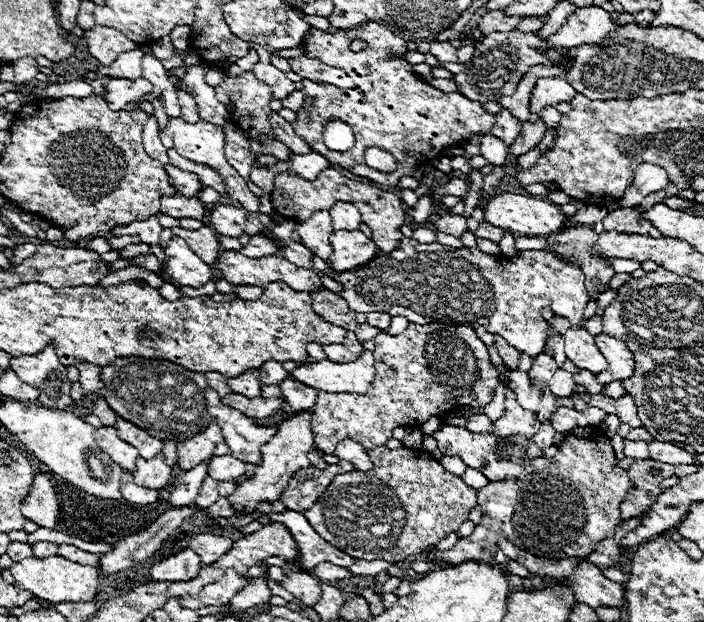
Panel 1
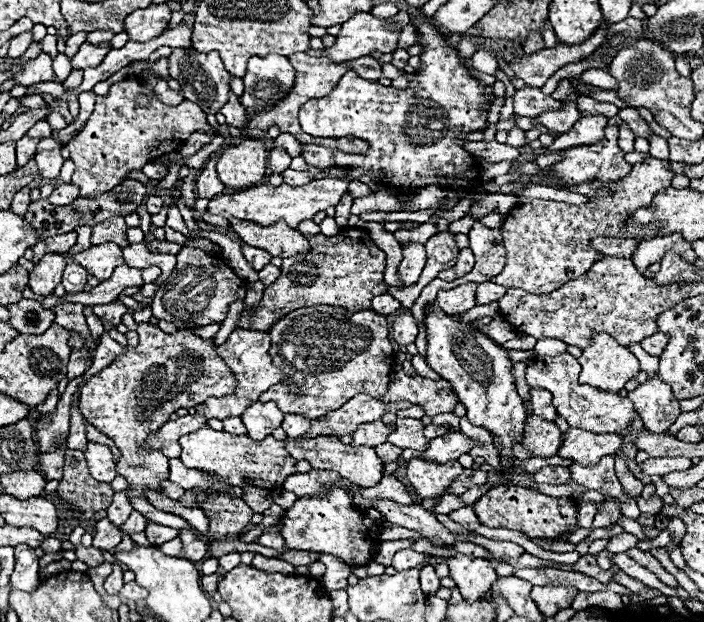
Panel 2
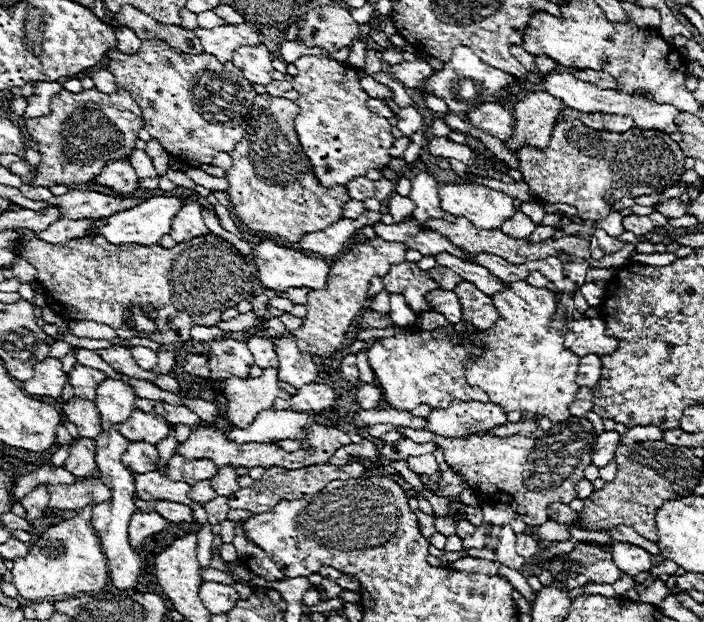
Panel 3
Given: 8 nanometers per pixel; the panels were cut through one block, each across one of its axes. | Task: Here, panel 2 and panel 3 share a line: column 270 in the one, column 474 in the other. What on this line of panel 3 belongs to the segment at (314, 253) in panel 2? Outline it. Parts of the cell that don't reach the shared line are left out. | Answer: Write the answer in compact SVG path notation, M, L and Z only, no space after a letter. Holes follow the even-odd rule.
M462 280L454 288L454 294L458 296L460 306L462 306L462 318L466 322L474 324L474 328L486 330L498 320L500 312L496 310L492 298L486 296L484 292L480 292L472 282Z

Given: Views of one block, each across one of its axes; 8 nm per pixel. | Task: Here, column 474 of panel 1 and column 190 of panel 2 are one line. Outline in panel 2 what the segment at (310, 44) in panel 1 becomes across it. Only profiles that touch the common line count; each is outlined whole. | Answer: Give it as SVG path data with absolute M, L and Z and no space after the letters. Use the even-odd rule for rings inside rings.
M134 76L116 82L106 96L96 98L96 108L90 120L68 142L70 160L76 164L72 184L80 188L80 196L84 198L94 192L108 192L118 186L128 172L142 170L142 166L154 158L178 150L196 130L210 130L206 114L198 104L184 100L180 106L166 106L156 98L152 88ZM140 94L150 96L148 110L136 106L134 100Z

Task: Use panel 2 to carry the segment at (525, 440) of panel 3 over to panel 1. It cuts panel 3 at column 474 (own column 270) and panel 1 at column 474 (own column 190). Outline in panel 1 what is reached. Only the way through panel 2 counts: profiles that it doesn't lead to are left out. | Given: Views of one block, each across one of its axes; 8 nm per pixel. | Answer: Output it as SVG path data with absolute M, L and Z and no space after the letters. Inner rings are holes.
M442 426L434 434L434 438L438 442L438 450L444 456L458 456L466 466L480 470L490 482L504 480L504 478L514 480L520 476L520 468L524 468L528 460L544 456L542 448L538 448L534 444L534 440L528 440L520 434L510 436L510 438L500 438L496 434L474 434L474 432L468 432L466 428L460 428L460 426Z

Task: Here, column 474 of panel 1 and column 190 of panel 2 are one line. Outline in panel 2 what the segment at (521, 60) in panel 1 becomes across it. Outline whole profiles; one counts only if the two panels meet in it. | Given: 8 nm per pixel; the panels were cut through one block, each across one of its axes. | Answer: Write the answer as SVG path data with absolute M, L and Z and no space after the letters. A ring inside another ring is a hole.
M178 48L172 50L172 54L168 56L168 72L170 72L170 78L178 80L180 78L180 86L182 86L182 94L186 100L192 100L194 104L198 104L206 114L216 114L224 100L228 100L228 92L230 92L230 72L224 68L218 52L208 52L208 54L202 54L202 52L190 52L184 62L182 62L182 68L178 72Z

